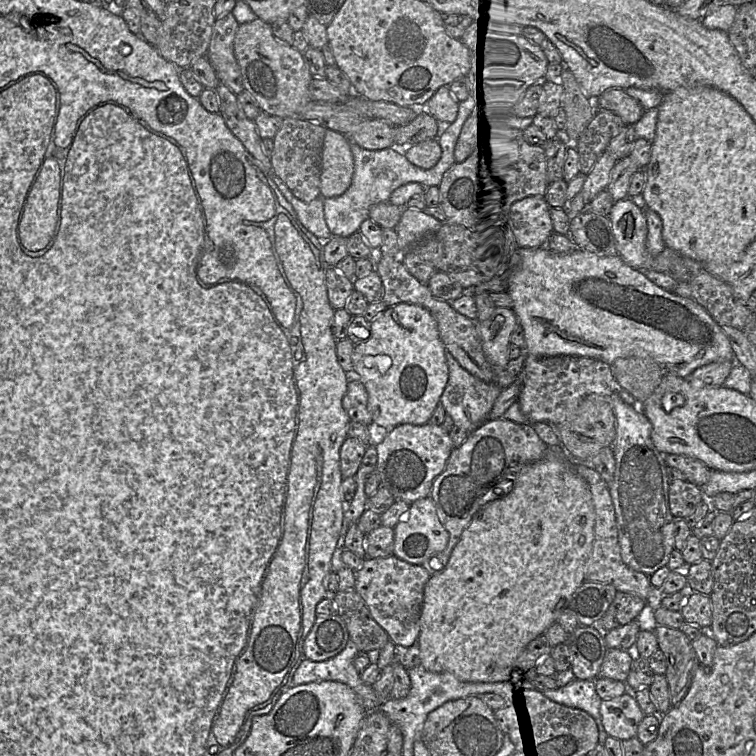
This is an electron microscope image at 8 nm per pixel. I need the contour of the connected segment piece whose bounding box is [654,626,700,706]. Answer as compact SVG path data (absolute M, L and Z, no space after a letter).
M658 626L654 630L659 649L667 659L667 678L672 706L687 695L697 668L700 666L692 641L680 629Z

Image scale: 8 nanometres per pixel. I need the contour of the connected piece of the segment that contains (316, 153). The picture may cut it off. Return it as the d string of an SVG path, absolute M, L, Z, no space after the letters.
M289 117L273 138L271 165L273 173L280 178L299 200L310 202L320 197L322 148L328 129L311 121Z

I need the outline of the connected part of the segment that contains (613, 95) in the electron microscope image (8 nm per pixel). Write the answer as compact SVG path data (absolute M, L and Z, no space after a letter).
M624 89L606 90L593 101L599 108L610 110L617 114L625 125L634 125L645 112L640 103L630 97Z

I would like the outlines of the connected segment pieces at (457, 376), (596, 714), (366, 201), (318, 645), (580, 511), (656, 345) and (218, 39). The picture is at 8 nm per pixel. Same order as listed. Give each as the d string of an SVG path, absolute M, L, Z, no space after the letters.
M447 351L445 360L448 367L448 379L440 397L439 405L444 408L446 415L452 418L456 426L469 433L489 419L490 411L502 388L496 384L486 383L471 375Z
M575 679L566 686L557 689L542 688L544 695L550 700L571 707L584 710L596 721L599 730L598 744L605 744L608 734L604 728L600 706L602 699L597 694L595 680Z
M468 96L459 102L457 117L451 124L445 124L437 137L442 150L438 163L430 169L422 169L413 165L404 155L405 149L396 145L382 150L368 150L350 141L354 159L354 174L349 188L341 195L332 198L323 198L324 216L326 224L334 236L349 237L359 232L360 225L369 218L370 208L381 202L388 202L394 190L411 182L422 184L425 188L439 186L444 173L456 163L454 150L462 126L477 105L475 96Z
M336 614L316 616L304 641L307 660L322 662L341 653L350 640L344 621Z
M563 448L551 449L541 460L522 468L515 475L513 489L506 497L486 503L474 514L452 550L445 568L431 576L425 584L417 644L420 650L420 666L426 671L450 673L464 683L506 682L514 674L514 668L527 645L543 635L546 629L557 621L562 611L568 607L576 590L586 581L587 562L594 543L595 511L590 488L575 472L568 457Z
M546 247L538 248L536 250L532 251L518 251L514 253L514 255L510 259L504 259L501 262L508 262L508 294L510 295L511 301L512 301L512 311L516 318L516 327L520 327L525 334L525 351L523 353L526 353L527 356L533 355L536 357L555 357L555 356L579 356L579 357L588 357L593 359L598 359L601 361L606 362L607 364L611 365L613 362L618 358L625 358L625 357L648 357L651 358L653 361L658 363L664 370L664 372L673 373L681 378L690 377L690 375L693 373L693 371L701 366L713 363L713 362L724 362L728 360L734 359L734 353L731 346L731 343L726 336L726 334L722 331L721 327L714 321L714 319L710 316L710 314L701 306L699 305L695 300L692 298L683 298L679 297L678 295L674 294L673 292L666 291L663 288L657 286L656 284L652 283L643 273L642 270L633 268L626 264L623 259L620 257L620 255L615 256L608 256L608 257L602 257L598 256L592 252L589 252L587 250L583 249L574 249L573 251L569 253L556 253L551 251L550 249Z
M232 13L216 19L206 55L219 81L236 96L244 91L241 69L234 55L234 39L238 27L239 23Z

